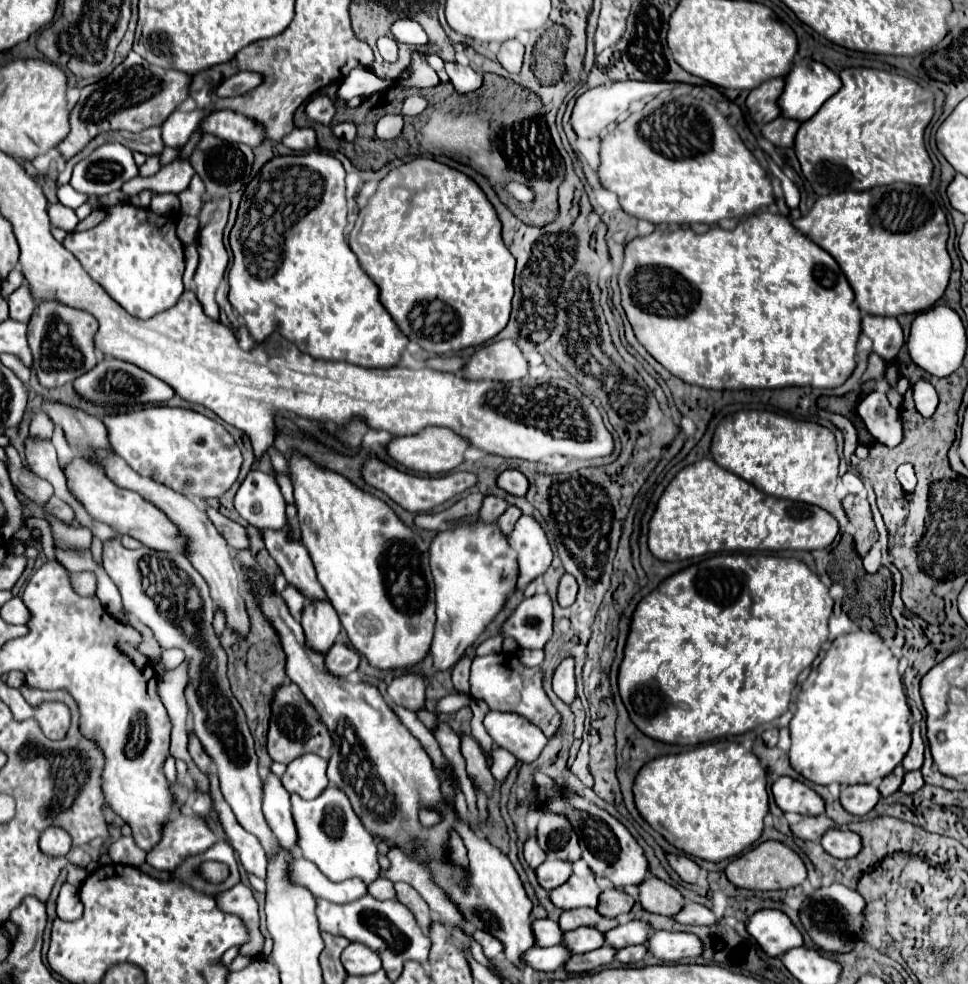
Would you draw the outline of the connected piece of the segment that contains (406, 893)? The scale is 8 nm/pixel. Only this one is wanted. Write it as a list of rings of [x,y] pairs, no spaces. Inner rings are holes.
[[[396,883],[396,899],[414,913],[414,917],[422,929],[430,925],[430,909],[428,909],[426,901],[410,885]]]

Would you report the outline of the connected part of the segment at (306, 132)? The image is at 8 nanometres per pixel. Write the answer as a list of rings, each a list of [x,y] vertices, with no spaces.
[[[294,129],[282,139],[282,143],[294,151],[312,151],[318,147],[314,129]]]

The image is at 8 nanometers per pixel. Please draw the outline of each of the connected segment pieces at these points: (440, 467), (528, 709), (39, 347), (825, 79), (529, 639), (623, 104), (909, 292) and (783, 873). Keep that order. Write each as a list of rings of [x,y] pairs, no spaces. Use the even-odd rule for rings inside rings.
[[[426,427],[416,435],[396,437],[388,445],[388,453],[408,469],[420,471],[420,473],[448,473],[456,469],[464,461],[464,451],[470,447],[470,441],[456,435],[454,431],[446,427]]]
[[[514,653],[474,657],[470,667],[470,695],[474,699],[486,701],[492,711],[512,711],[526,717],[538,725],[546,737],[552,737],[560,727],[560,713],[542,689],[540,667],[524,667]]]
[[[38,301],[36,315],[28,327],[28,345],[32,349],[34,371],[42,387],[50,389],[72,383],[98,363],[94,349],[96,329],[98,321],[82,309],[70,309],[58,301]]]
[[[800,59],[786,75],[786,87],[778,105],[784,117],[806,121],[838,91],[840,77],[832,69],[812,59]]]
[[[548,593],[524,599],[504,623],[502,633],[514,637],[522,649],[542,649],[552,637],[552,599]]]
[[[620,81],[614,85],[602,85],[602,87],[594,87],[588,89],[584,95],[580,95],[576,99],[576,107],[572,113],[572,127],[578,133],[578,137],[590,139],[590,137],[600,137],[604,129],[608,129],[612,123],[616,123],[620,117],[624,117],[624,113],[628,111],[632,101],[640,101],[648,95],[658,95],[664,89],[674,87],[674,83],[640,83],[640,81]]]
[[[906,183],[880,185],[868,191],[846,191],[820,197],[808,215],[792,221],[798,231],[826,249],[844,271],[850,287],[856,293],[856,303],[862,311],[882,317],[898,317],[902,313],[920,313],[930,309],[944,293],[952,259],[946,249],[948,221],[928,187]]]
[[[764,841],[756,845],[754,849],[742,853],[736,857],[726,869],[726,877],[736,885],[744,889],[754,891],[774,891],[774,889],[790,889],[796,885],[802,885],[806,881],[806,865],[786,843],[780,841]]]

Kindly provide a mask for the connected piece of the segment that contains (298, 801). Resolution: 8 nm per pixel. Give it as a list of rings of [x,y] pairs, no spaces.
[[[326,787],[324,793],[312,801],[304,801],[298,795],[290,795],[290,801],[298,833],[298,849],[304,859],[316,863],[330,881],[346,881],[350,877],[358,877],[370,885],[378,879],[380,865],[374,837],[362,829],[362,823],[352,811],[348,797],[338,787]]]

